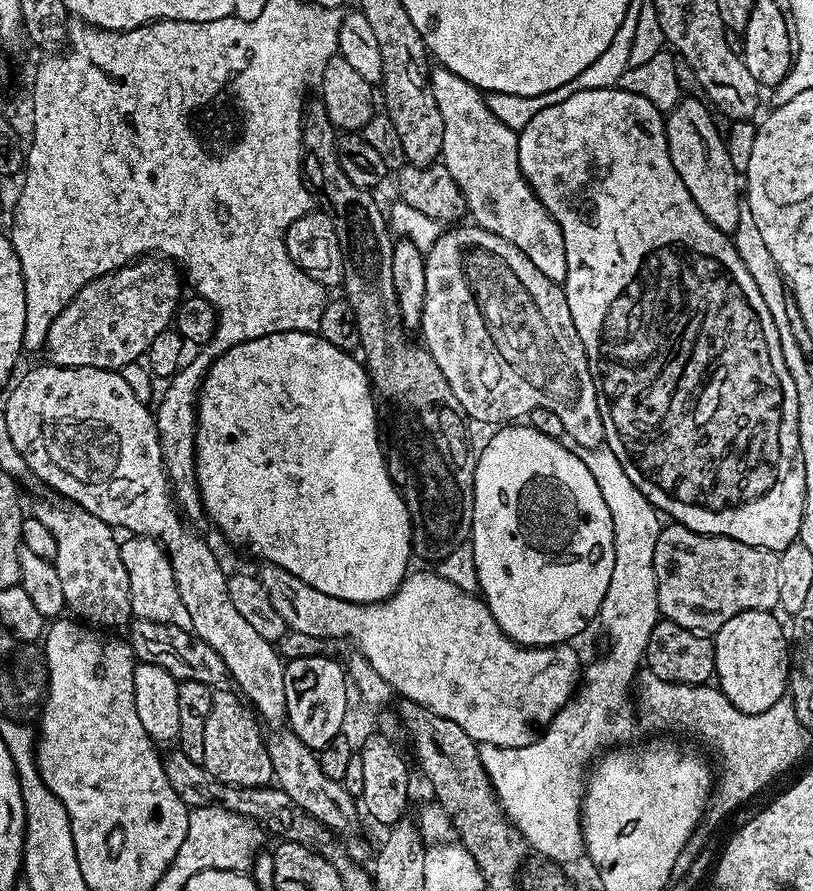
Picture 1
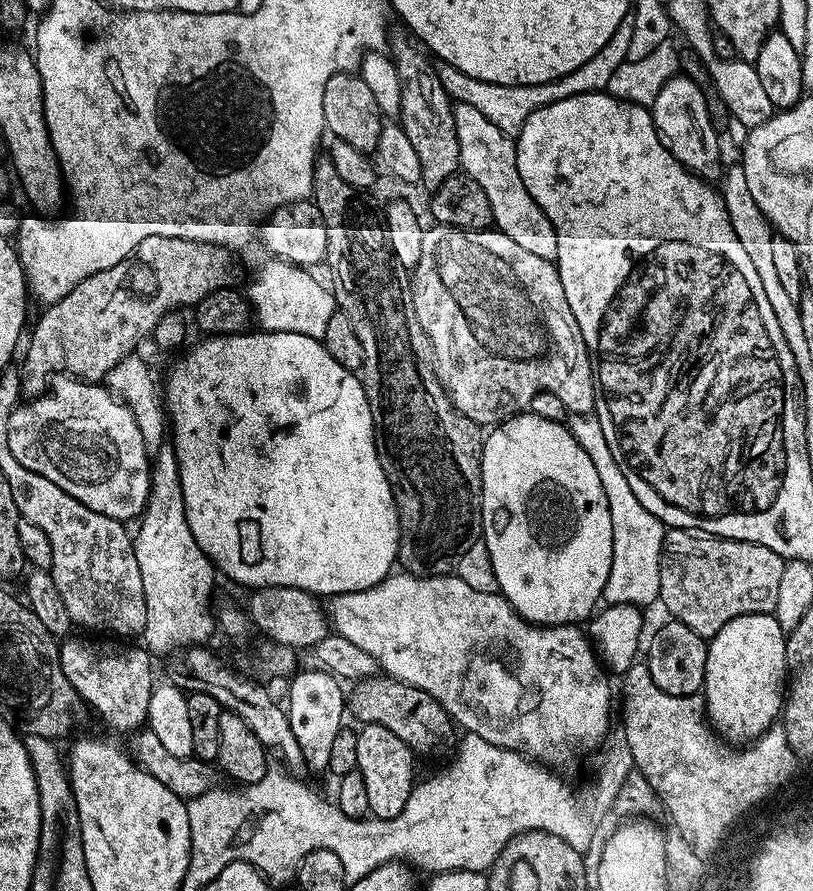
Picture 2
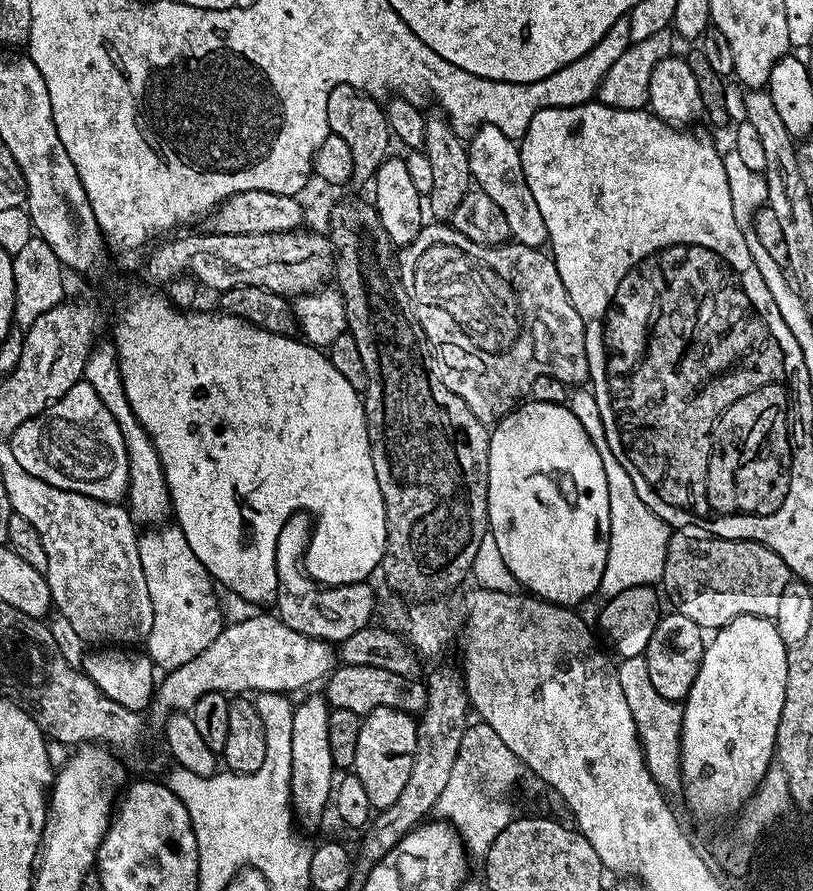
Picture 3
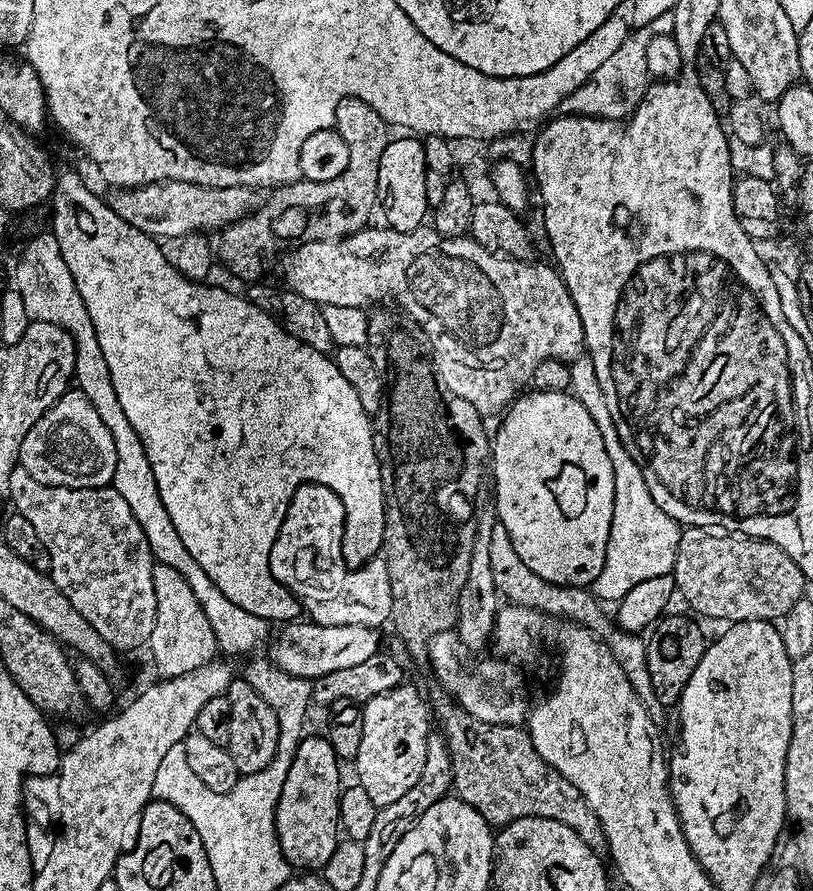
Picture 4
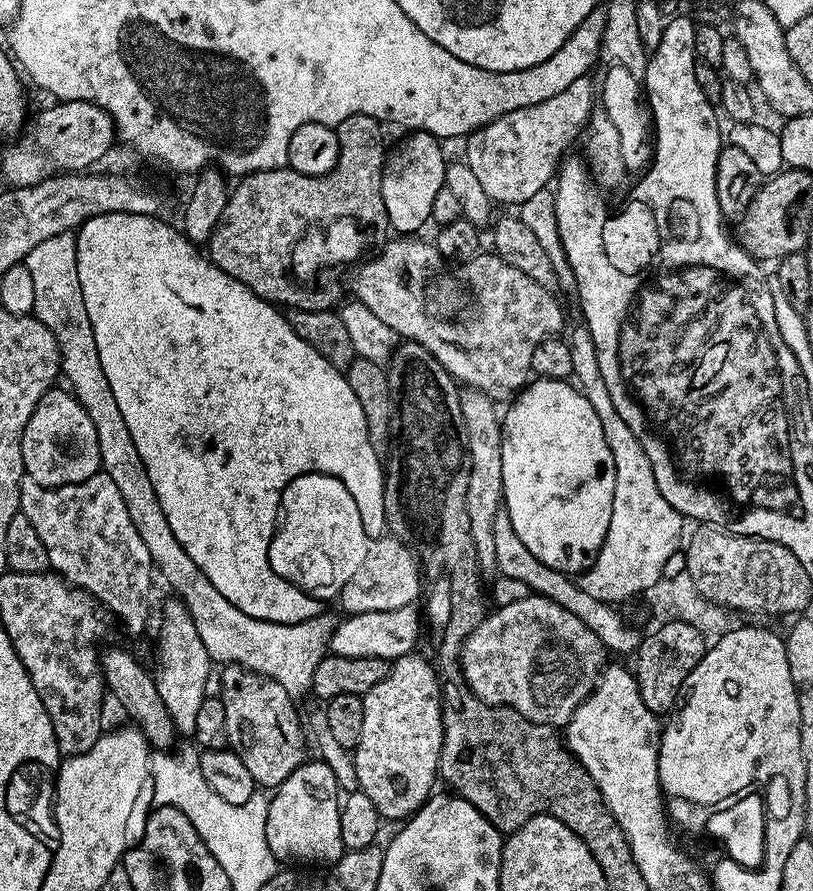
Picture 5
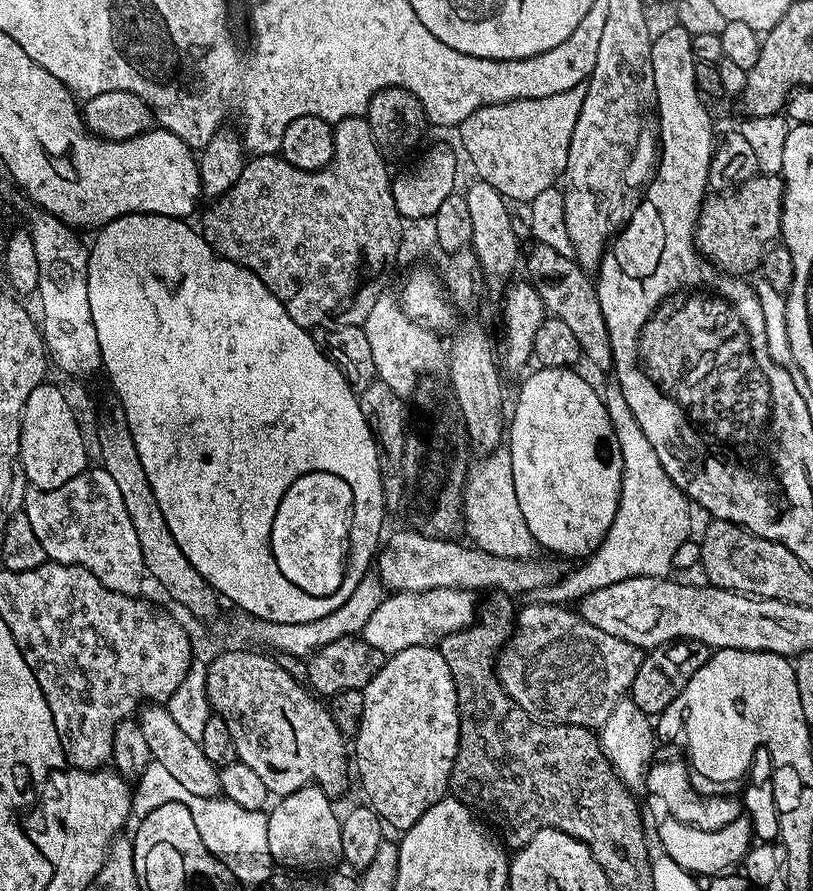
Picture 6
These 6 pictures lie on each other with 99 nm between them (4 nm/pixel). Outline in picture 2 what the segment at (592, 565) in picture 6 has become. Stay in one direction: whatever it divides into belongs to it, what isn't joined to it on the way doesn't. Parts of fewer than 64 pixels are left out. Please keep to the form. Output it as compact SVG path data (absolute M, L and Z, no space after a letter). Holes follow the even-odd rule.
M572 414L566 423L582 450L590 454L590 462L594 462L594 470L598 470L598 478L602 481L602 490L606 490L606 502L610 506L614 558L610 566L610 578L606 578L603 599L609 605L655 605L660 598L660 555L664 549L666 525L657 516L650 514L650 510L638 502L634 490L630 490L626 474L622 474L618 462L614 462L614 454L610 454L610 445L606 442L606 434L602 434L602 426L596 415Z

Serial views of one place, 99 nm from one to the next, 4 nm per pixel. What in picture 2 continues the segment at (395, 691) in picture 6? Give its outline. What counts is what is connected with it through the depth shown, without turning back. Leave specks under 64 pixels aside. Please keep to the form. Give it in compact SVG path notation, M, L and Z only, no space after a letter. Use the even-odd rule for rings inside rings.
M377 724L363 725L356 732L356 737L358 738L356 771L362 774L362 782L366 782L366 795L370 801L369 813L378 820L389 820L402 814L414 787L412 749L406 742L402 742L402 738L398 738L398 734L386 730L386 726Z

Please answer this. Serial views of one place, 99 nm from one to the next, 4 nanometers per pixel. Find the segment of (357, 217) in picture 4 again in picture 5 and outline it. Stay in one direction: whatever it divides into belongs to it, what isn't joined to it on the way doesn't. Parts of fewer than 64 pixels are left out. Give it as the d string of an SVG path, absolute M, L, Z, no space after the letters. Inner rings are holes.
M366 112L343 120L338 125L340 157L334 170L325 176L298 174L285 166L252 172L243 177L237 183L240 185L231 189L221 218L206 243L206 252L212 263L263 300L271 300L285 309L319 312L335 309L336 299L340 296L340 276L336 268L363 261L385 239L384 231L387 233L390 228L386 202L382 202L386 147L384 132L380 128L383 128L381 121Z

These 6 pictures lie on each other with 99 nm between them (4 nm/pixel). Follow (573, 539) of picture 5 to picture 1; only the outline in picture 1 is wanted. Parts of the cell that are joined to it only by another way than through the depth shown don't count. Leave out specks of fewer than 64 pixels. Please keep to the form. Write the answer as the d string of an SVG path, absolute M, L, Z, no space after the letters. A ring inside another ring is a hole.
M512 422L507 426L497 427L493 432L496 433L489 438L488 445L481 452L479 449L474 474L474 522L470 537L470 559L478 570L479 595L487 604L490 614L494 614L504 635L509 636L515 644L523 644L525 648L568 644L575 636L580 636L587 630L591 620L593 623L599 617L602 598L606 598L606 589L610 586L610 574L614 574L614 522L610 518L610 509L602 499L598 482L594 482L594 474L590 474L590 466L586 466L579 451L573 450L567 443L546 438L546 434L534 430L527 422Z

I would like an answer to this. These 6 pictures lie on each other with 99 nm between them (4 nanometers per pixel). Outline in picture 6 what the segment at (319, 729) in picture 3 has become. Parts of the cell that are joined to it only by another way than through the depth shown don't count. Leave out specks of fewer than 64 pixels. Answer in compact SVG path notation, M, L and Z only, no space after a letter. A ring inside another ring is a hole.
M308 784L305 788L294 790L283 797L276 809L268 812L268 829L266 842L270 846L273 865L284 870L332 870L343 861L342 834L340 833L341 817L332 809L332 800L319 784Z

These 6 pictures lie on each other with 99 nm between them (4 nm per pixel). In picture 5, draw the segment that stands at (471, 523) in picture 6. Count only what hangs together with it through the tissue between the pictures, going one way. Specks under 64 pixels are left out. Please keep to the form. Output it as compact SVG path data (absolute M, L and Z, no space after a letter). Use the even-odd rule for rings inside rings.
M501 514L494 522L494 546L498 549L496 563L501 577L509 576L510 579L525 584L528 587L525 589L531 590L535 595L545 596L556 602L558 606L568 610L570 614L582 618L582 622L586 622L586 626L590 626L590 630L594 630L594 634L598 634L598 638L604 643L605 649L609 653L628 652L628 654L632 654L639 648L642 639L641 633L636 633L616 613L617 609L613 605L590 598L590 594L586 594L580 589L579 583L572 581L571 584L568 581L571 579L565 573L538 562L538 558L534 558L534 554L530 554L530 550L526 550L526 546L522 546L522 538L518 538L518 534L514 534L514 526L506 514Z

